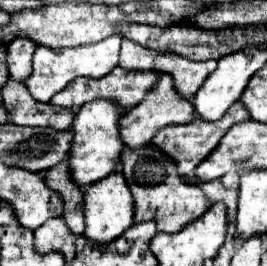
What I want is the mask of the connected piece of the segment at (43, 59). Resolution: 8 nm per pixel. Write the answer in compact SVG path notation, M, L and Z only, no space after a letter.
M112 35L100 43L94 45L82 45L82 47L72 47L72 49L48 49L48 47L38 47L32 57L32 75L26 79L26 89L34 97L34 101L48 103L52 95L62 91L68 83L72 83L78 77L90 77L90 79L100 79L108 75L116 65L118 65L118 51L120 51L120 37Z

